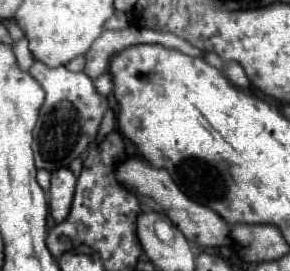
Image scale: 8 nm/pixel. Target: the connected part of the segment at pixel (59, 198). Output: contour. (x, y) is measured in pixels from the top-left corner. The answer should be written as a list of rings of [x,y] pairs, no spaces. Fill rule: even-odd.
[[[62,167],[52,173],[48,203],[50,203],[50,215],[54,217],[56,223],[62,223],[68,217],[74,197],[74,187],[76,187],[76,177],[68,167]]]

